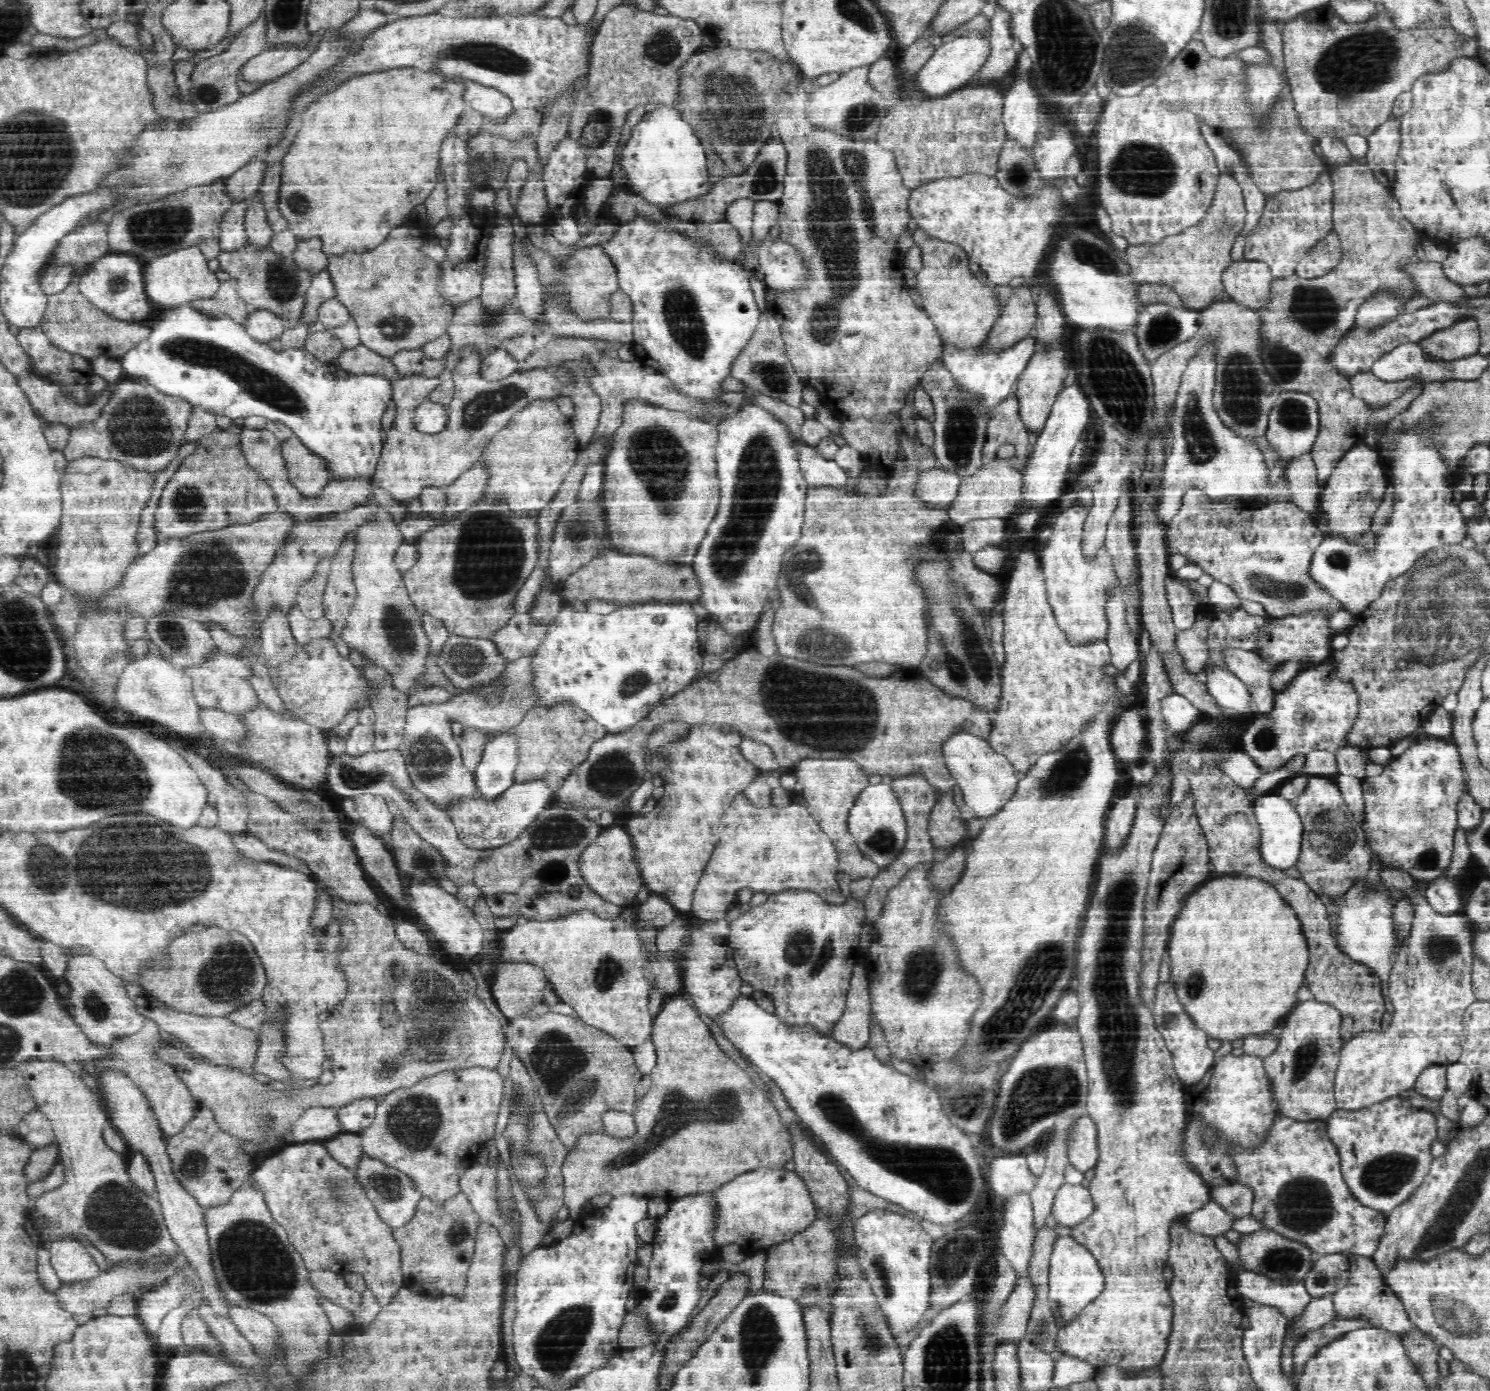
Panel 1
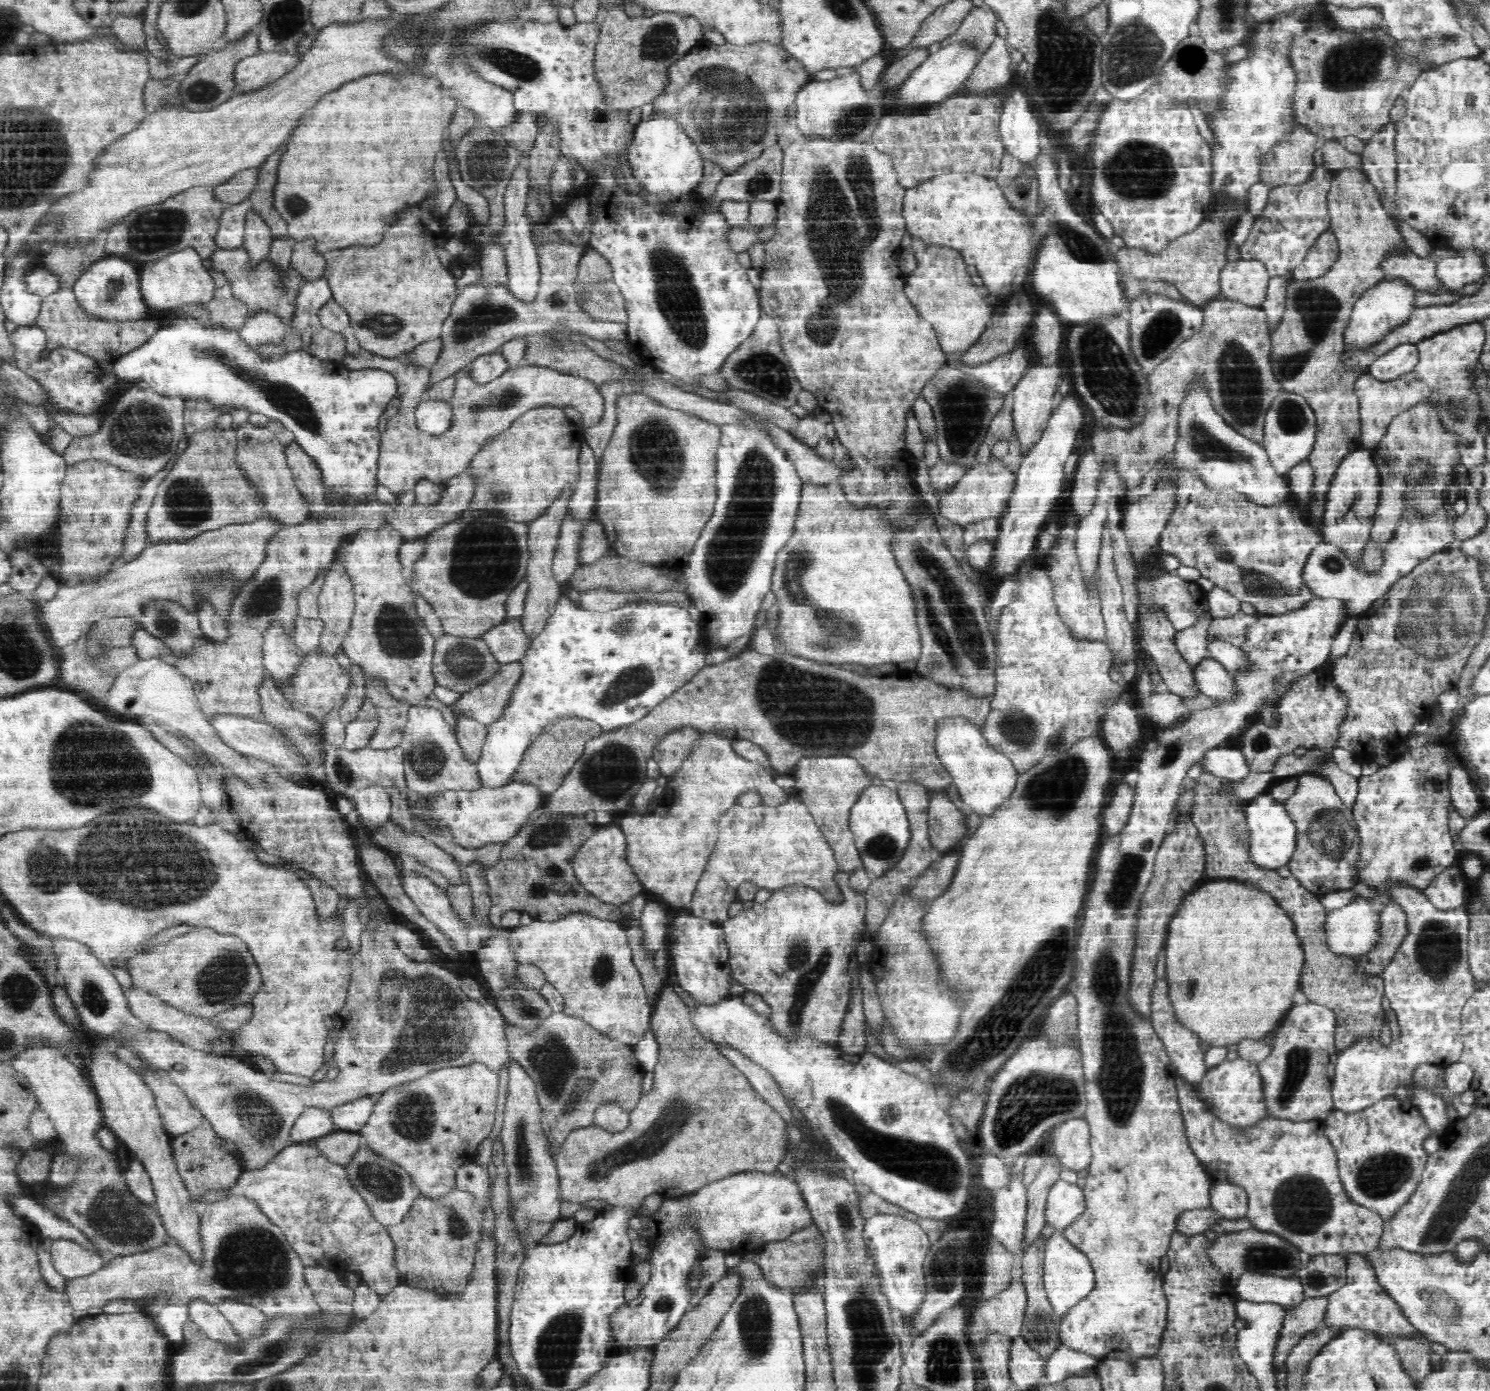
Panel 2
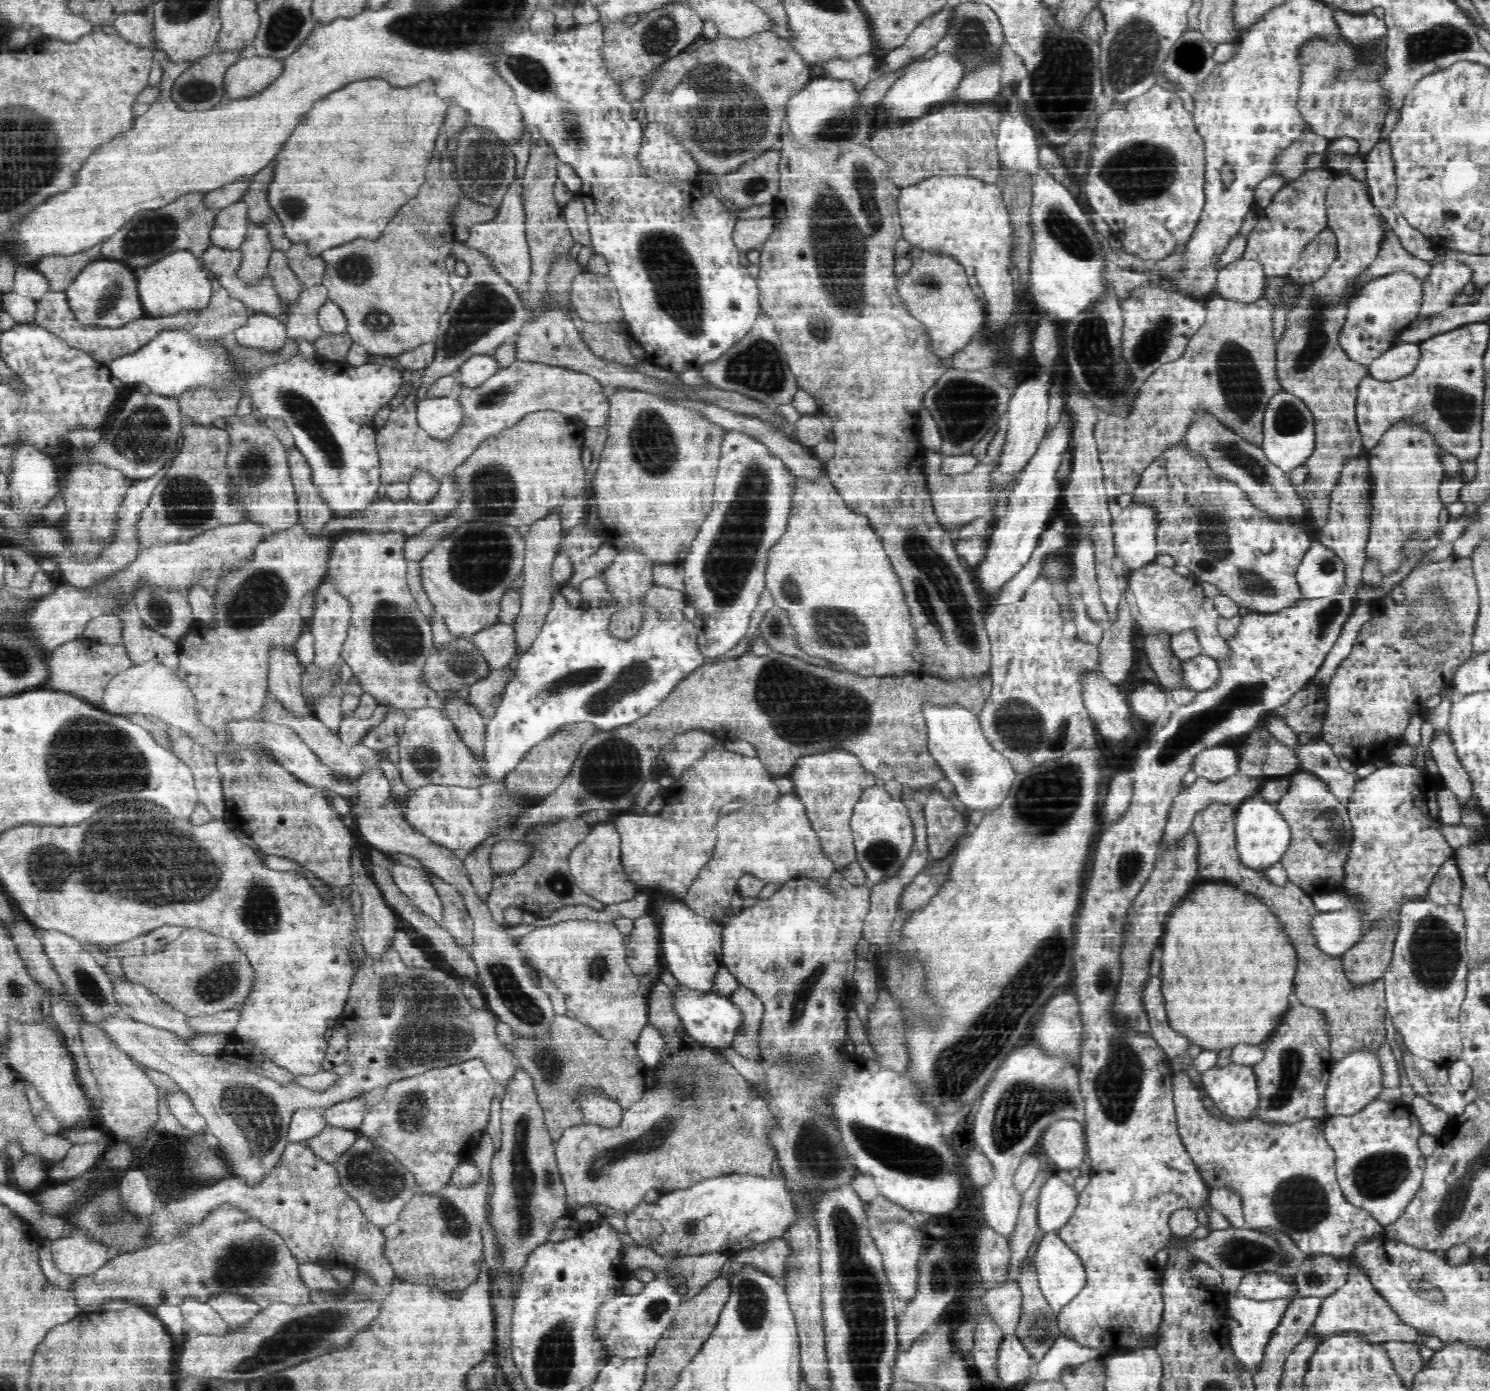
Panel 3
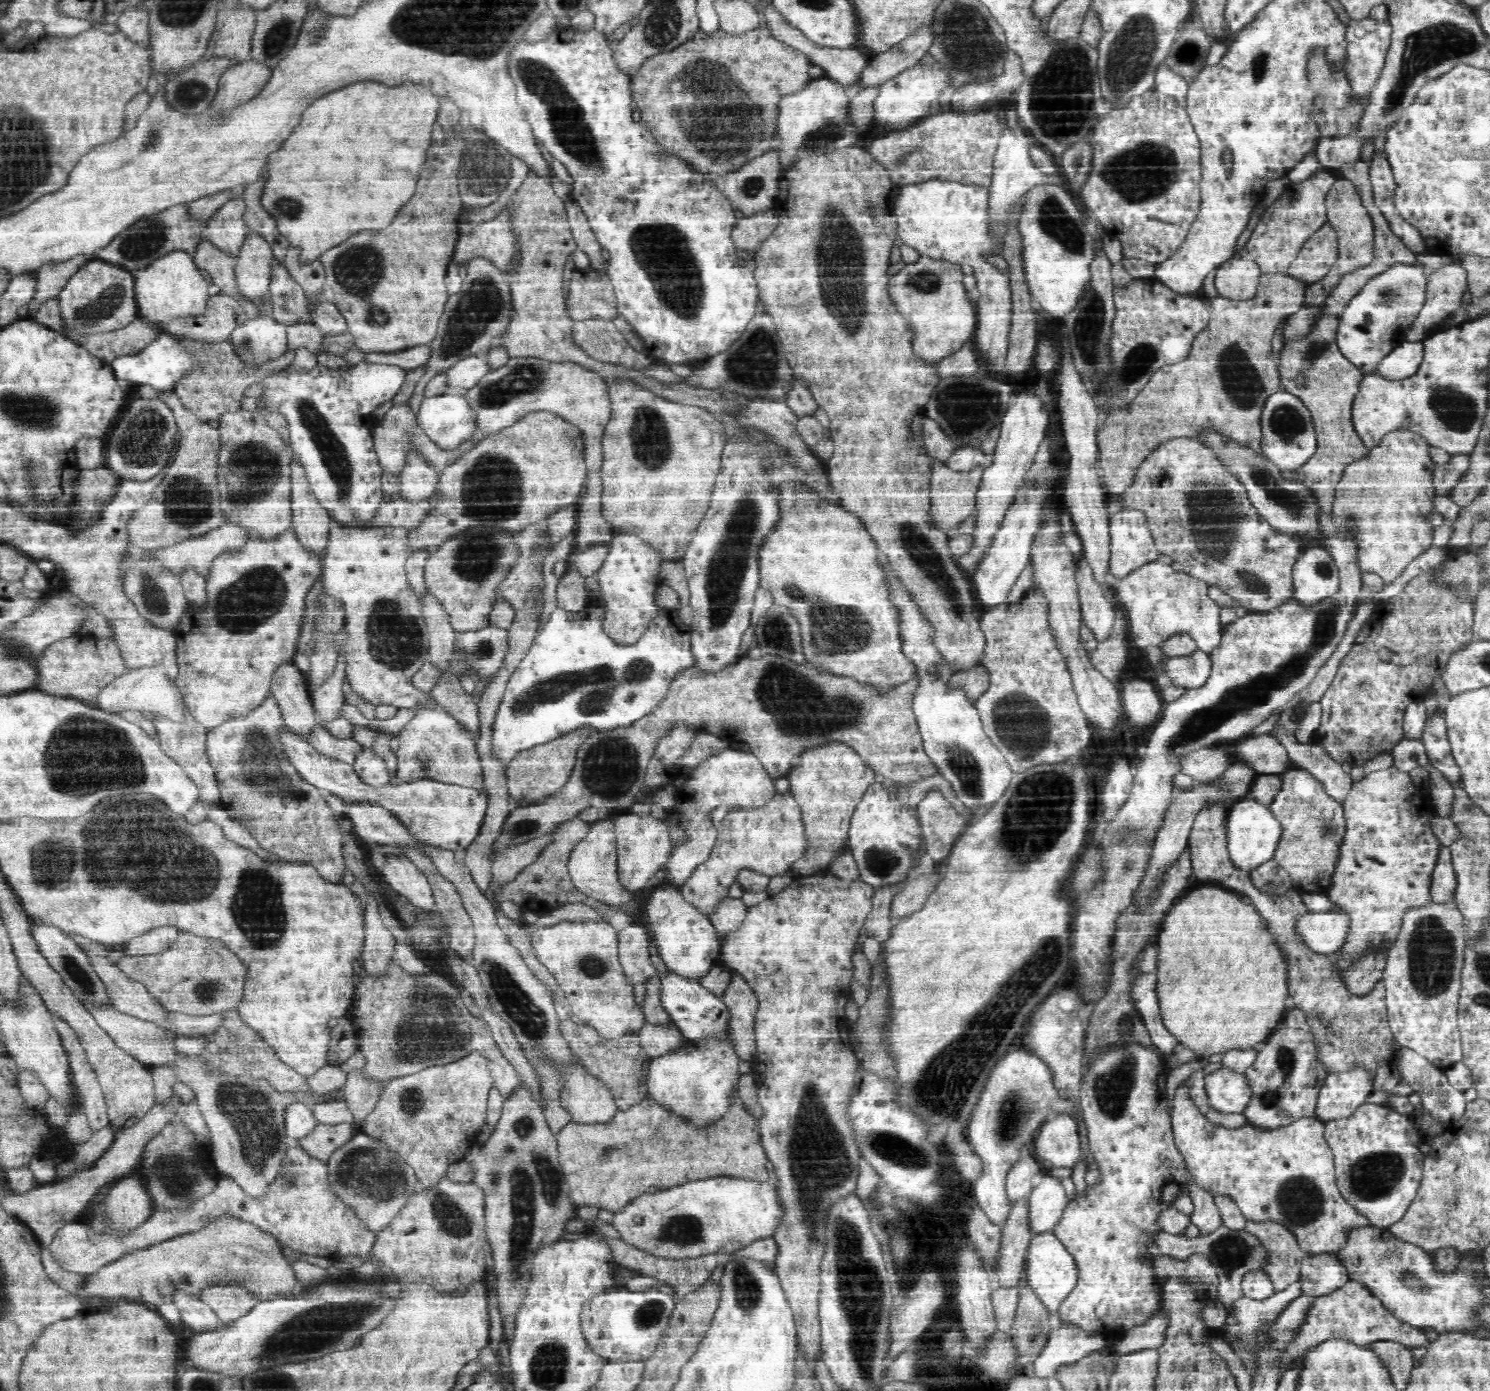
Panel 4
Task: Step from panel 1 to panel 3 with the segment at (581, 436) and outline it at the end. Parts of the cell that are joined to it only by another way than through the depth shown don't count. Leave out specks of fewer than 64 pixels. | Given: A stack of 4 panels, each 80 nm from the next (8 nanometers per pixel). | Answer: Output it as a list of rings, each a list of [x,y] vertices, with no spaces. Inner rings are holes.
[[[369,353],[360,360],[360,364],[364,363],[398,371],[402,375],[403,384],[408,387],[404,402],[390,413],[385,425],[377,432],[379,477],[384,485],[408,484],[416,474],[422,473],[441,482],[447,476],[454,475],[489,436],[514,426],[529,412],[545,409],[556,410],[567,417],[575,414],[590,427],[600,426],[609,420],[609,399],[605,392],[607,389],[590,376],[532,361],[516,361],[508,368],[500,369],[480,386],[474,387],[460,381],[460,392],[456,401],[462,411],[462,418],[458,422],[458,428],[446,440],[438,440],[414,422],[414,390],[418,390],[418,382],[422,382],[422,369],[410,370],[396,357]]]

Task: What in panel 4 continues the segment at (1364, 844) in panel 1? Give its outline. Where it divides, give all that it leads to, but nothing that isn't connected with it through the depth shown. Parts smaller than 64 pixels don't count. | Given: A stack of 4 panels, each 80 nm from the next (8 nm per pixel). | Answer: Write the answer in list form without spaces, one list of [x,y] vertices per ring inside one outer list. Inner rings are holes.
[[[1292,768],[1283,775],[1281,793],[1270,805],[1274,816],[1282,821],[1283,839],[1275,859],[1290,875],[1294,887],[1309,894],[1326,894],[1333,887],[1333,876],[1341,859],[1341,846],[1345,842],[1347,820],[1344,806],[1326,792],[1325,784],[1306,769]]]

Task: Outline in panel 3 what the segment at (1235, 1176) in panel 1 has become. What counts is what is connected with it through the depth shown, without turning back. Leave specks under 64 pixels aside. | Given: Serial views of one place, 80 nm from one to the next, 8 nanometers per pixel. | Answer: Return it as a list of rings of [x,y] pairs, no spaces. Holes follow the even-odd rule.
[[[1232,1062],[1222,1068],[1213,1067],[1203,1074],[1199,1088],[1206,1100],[1209,1100],[1210,1106],[1214,1107],[1224,1120],[1244,1123],[1258,1118],[1260,1114],[1261,1096],[1254,1065]],[[1216,1186],[1211,1188],[1209,1204],[1218,1214],[1228,1219],[1236,1228],[1247,1226],[1243,1213],[1243,1198],[1233,1188]]]

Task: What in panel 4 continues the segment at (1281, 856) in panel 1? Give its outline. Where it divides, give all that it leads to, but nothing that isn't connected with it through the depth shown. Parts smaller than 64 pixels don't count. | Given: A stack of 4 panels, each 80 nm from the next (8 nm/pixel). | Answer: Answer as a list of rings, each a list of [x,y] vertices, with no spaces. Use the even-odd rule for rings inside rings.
[[[1245,797],[1231,806],[1229,814],[1229,851],[1234,864],[1242,870],[1255,869],[1275,858],[1283,839],[1284,827],[1268,804]]]

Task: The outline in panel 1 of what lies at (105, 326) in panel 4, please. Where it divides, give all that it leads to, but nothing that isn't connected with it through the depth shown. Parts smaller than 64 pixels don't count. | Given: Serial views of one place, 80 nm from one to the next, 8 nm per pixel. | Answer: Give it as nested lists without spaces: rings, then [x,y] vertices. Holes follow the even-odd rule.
[[[108,253],[89,264],[78,278],[80,292],[100,310],[129,322],[146,319],[152,306],[146,292],[145,266],[138,258],[124,253]]]

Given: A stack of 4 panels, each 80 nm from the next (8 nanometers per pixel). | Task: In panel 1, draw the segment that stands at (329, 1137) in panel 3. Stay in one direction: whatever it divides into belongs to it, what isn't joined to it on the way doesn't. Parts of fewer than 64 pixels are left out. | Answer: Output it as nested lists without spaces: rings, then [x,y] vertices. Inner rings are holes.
[[[344,1132],[336,1139],[323,1142],[323,1144],[340,1164],[357,1172],[365,1156],[360,1134]]]

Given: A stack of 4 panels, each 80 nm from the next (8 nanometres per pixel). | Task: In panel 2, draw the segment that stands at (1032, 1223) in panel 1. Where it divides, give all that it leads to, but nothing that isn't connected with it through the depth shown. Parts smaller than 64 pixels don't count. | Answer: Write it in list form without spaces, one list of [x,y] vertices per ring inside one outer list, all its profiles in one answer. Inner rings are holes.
[[[1014,1181],[1009,1187],[996,1191],[993,1194],[993,1210],[995,1219],[991,1226],[991,1237],[996,1239],[1012,1255],[1019,1270],[1021,1258],[1028,1248],[1025,1246],[1028,1216],[1027,1186],[1022,1182]]]

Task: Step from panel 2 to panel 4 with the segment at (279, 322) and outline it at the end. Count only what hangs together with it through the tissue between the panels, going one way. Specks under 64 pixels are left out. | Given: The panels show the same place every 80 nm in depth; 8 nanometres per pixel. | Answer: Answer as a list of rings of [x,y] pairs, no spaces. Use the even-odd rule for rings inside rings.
[[[260,314],[256,318],[246,320],[245,324],[236,328],[230,337],[239,356],[247,362],[262,362],[268,358],[282,356],[287,348],[287,326],[280,324],[270,314]]]

